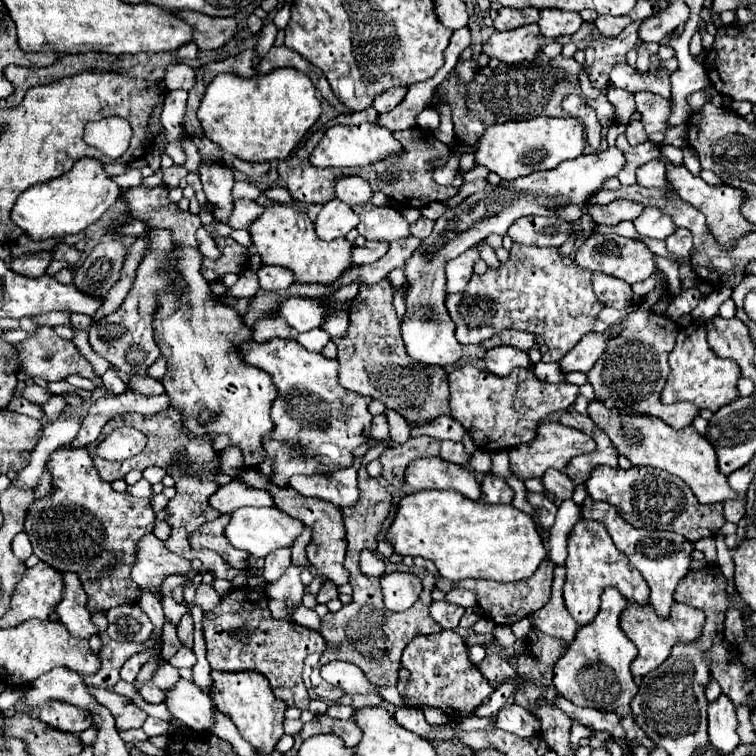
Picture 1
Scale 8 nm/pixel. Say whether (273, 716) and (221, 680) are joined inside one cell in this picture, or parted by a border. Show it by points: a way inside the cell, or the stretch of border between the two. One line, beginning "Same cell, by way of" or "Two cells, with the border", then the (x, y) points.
Same cell, by way of (248, 699)

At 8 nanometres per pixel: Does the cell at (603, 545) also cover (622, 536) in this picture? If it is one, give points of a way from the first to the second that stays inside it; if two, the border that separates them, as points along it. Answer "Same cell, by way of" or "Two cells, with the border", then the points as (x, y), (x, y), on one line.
Two cells, with the border (582, 519), (599, 521), (606, 524), (617, 548), (625, 554), (626, 559), (629, 559), (629, 562), (641, 572), (646, 580), (650, 590), (648, 603)

